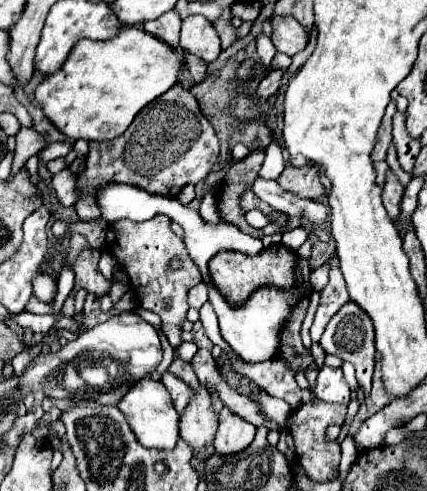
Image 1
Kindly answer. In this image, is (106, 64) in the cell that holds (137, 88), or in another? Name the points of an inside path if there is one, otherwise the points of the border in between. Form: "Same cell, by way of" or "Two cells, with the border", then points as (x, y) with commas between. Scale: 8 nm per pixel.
Same cell, by way of (119, 73)

